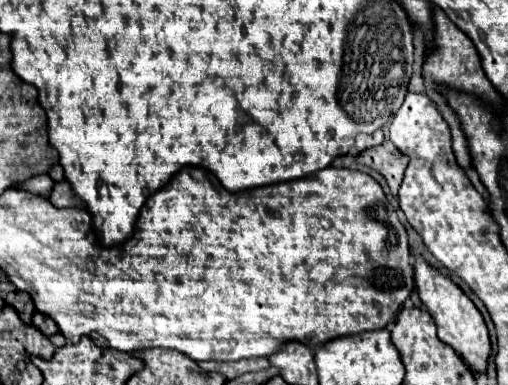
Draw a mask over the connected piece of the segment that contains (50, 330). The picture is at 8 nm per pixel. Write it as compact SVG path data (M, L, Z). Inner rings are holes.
M33 312L33 326L37 326L45 336L53 336L59 332L57 324L49 316L43 316L41 312Z

